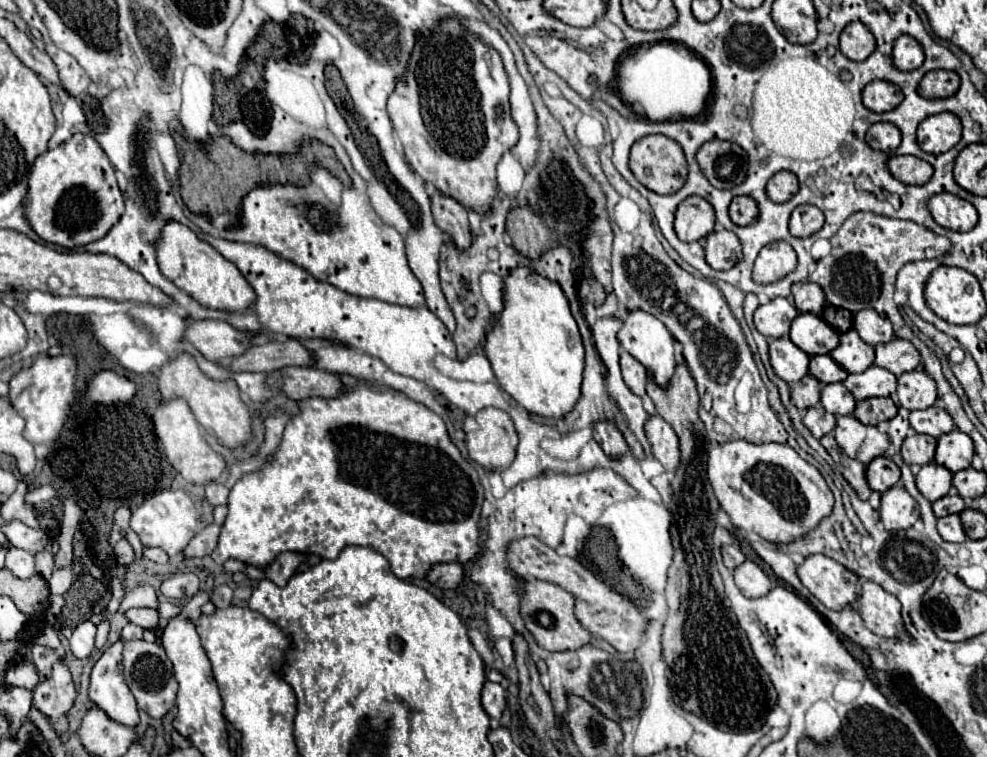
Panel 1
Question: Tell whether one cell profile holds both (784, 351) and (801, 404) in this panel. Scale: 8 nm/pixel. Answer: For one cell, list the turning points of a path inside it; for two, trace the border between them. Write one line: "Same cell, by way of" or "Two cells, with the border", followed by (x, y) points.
Two cells, with the border (791, 385), (794, 385), (796, 382), (799, 382), (799, 379), (802, 379), (804, 376), (806, 376), (806, 374), (809, 373)

